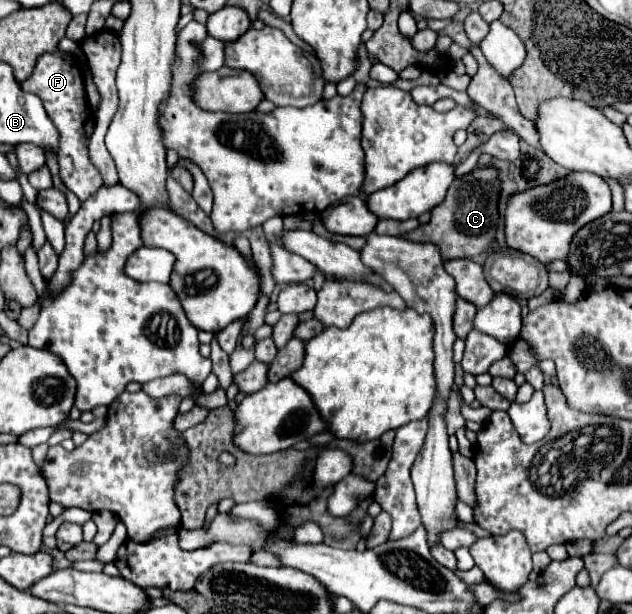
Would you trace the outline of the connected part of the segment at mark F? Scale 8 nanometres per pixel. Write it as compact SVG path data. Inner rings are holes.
M64 51L46 53L38 59L32 77L22 81L20 85L22 91L34 93L42 99L46 115L50 115L52 123L58 127L58 165L60 165L62 183L72 193L76 193L80 201L88 199L98 187L102 187L102 177L98 175L98 169L90 163L90 155L88 155L88 137L94 131L94 115L86 99L80 67Z

